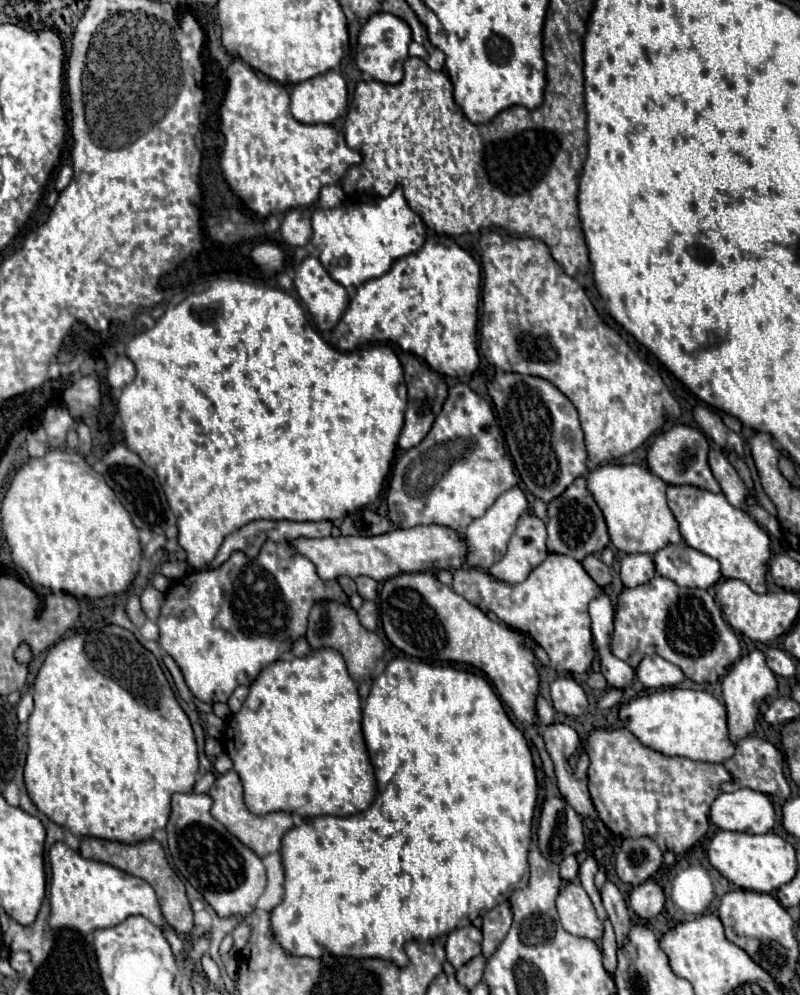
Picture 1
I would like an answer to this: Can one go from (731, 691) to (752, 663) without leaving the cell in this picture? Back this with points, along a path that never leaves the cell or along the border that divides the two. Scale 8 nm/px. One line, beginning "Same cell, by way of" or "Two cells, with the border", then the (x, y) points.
Same cell, by way of (734, 689), (738, 677), (748, 671)

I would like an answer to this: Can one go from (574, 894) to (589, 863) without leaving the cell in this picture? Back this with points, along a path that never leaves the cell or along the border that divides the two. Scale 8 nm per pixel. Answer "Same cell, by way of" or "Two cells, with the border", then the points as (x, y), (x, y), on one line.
Two cells, with the border (578, 881), (581, 882), (582, 887), (590, 896), (598, 917), (604, 922)

